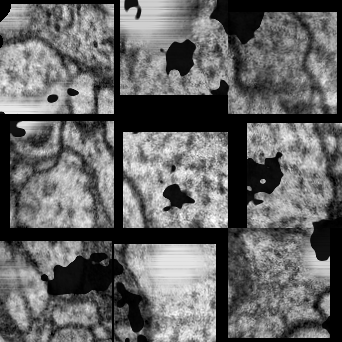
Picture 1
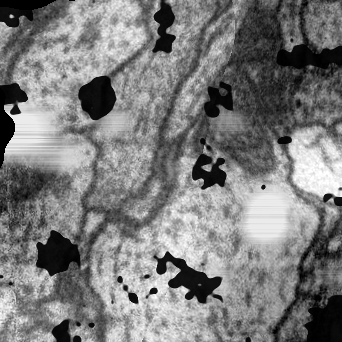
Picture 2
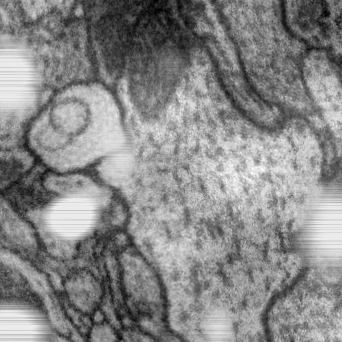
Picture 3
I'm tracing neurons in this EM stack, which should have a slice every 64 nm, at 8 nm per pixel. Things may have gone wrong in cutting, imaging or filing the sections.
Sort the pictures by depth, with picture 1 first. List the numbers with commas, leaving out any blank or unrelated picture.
1, 3, 2

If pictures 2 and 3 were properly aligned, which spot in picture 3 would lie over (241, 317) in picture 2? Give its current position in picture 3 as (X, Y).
(196, 252)

